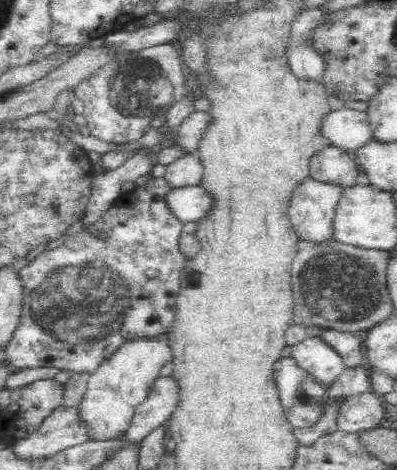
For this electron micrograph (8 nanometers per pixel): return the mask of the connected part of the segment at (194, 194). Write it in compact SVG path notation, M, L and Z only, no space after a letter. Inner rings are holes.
M200 186L171 188L166 195L166 206L176 220L198 222L211 205L211 197Z

